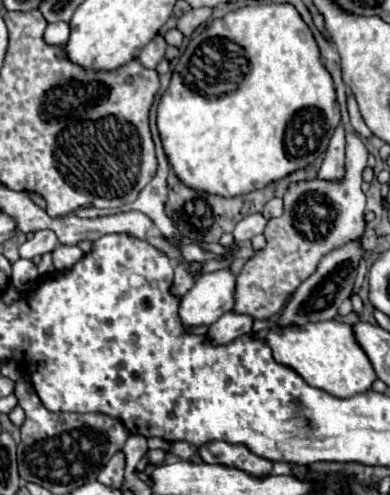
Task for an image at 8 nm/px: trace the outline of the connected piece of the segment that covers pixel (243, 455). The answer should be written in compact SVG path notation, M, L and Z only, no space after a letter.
M208 442L200 446L200 456L206 464L238 466L238 470L246 470L246 474L254 474L256 478L266 476L272 470L270 460L252 454L246 446L230 442Z

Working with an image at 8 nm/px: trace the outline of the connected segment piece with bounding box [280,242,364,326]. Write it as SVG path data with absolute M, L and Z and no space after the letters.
M348 242L346 246L332 250L328 256L322 258L322 262L318 264L316 272L304 280L296 292L290 296L282 318L280 318L280 326L288 326L288 324L298 324L304 326L308 322L320 322L320 320L332 320L338 314L340 304L350 296L352 286L354 286L354 278L356 278L356 268L360 258L364 256L360 242Z

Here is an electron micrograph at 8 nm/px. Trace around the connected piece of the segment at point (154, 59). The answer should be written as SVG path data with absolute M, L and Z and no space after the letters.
M156 36L140 50L138 60L142 66L154 70L164 60L164 50L166 50L166 40L162 36Z

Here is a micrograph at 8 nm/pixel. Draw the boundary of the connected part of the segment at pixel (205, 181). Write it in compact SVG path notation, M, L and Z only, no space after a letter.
M272 2L228 12L190 40L158 104L156 122L178 178L192 190L230 198L260 190L324 154L334 128L340 124L340 106L312 30L292 4Z

